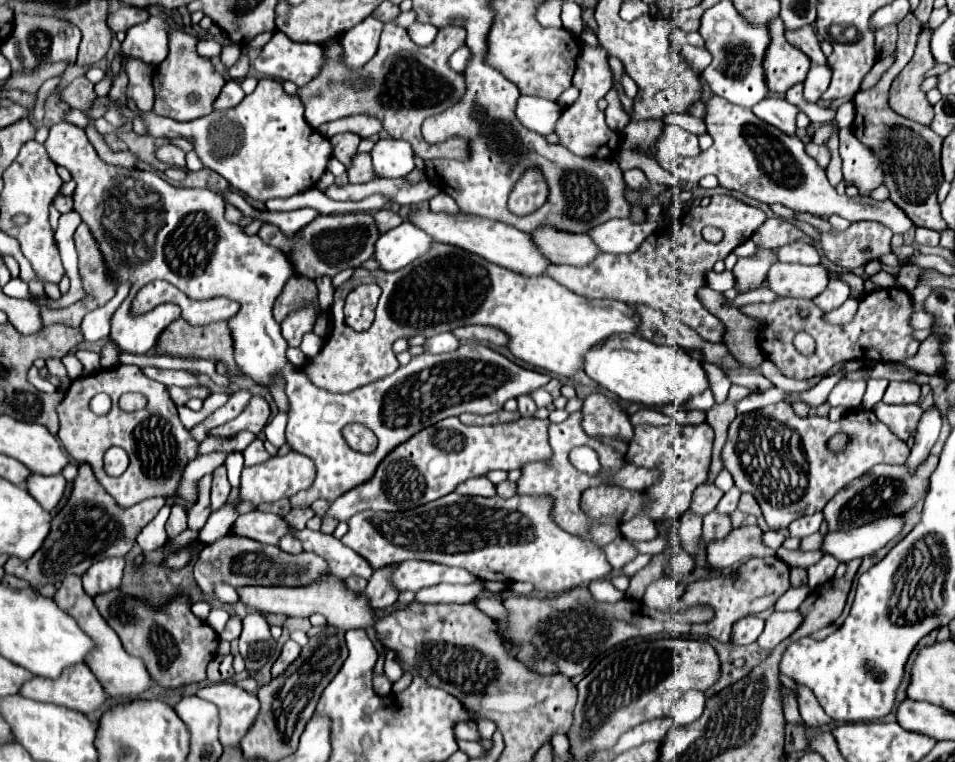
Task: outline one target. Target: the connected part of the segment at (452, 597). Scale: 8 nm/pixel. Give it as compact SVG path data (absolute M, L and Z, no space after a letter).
M481 580L467 584L467 586L455 586L455 584L437 584L429 586L425 590L419 590L415 594L417 602L473 602L481 592L485 590L485 584Z

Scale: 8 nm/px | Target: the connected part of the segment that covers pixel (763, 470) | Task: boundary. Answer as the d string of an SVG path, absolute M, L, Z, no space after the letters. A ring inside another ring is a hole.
M777 402L749 414L737 414L737 418L729 424L727 442L721 452L723 466L731 472L735 486L741 492L749 492L759 502L763 516L771 530L785 530L795 518L805 514L815 514L825 508L825 504L851 480L863 476L875 464L905 464L909 458L909 446L897 438L883 422L877 420L873 410L857 408L847 412L841 420L831 422L829 418L807 416L799 418L787 402ZM835 434L847 434L849 444L841 452L833 452L829 448L829 440Z

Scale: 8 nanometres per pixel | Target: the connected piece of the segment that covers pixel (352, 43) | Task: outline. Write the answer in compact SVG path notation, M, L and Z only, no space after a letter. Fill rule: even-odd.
M369 16L339 36L345 48L345 64L351 70L361 68L367 60L373 58L373 54L377 52L381 30L383 30L383 22Z

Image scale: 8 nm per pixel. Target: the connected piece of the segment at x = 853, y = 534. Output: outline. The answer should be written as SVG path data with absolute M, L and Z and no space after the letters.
M903 516L879 518L849 532L827 532L821 542L821 552L847 564L855 558L869 556L883 548L903 528Z

